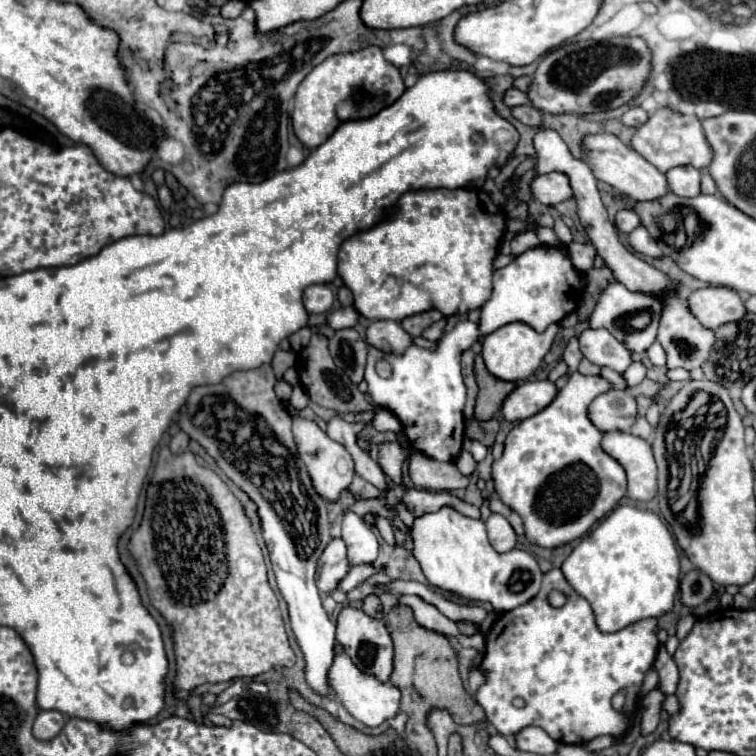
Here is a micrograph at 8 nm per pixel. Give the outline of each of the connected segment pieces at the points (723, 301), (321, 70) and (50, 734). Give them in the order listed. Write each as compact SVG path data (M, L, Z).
M706 286L692 292L688 298L688 310L700 320L700 324L708 330L716 330L726 322L738 322L744 314L744 300L742 296L724 286Z
M366 46L356 52L334 54L320 62L298 86L294 96L292 128L306 148L324 144L334 130L348 120L366 120L392 106L406 86L400 70L384 60L382 48Z
M42 710L36 720L34 720L34 736L38 740L52 740L66 724L64 714L56 712L56 710Z

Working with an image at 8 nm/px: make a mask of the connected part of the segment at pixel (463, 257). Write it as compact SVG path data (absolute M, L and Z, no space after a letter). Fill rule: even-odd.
M458 188L458 190L422 190L422 192L408 192L400 198L398 208L394 212L390 212L388 220L382 220L380 224L376 224L374 228L366 230L366 232L358 232L352 238L348 238L338 254L338 274L342 276L344 284L352 290L354 294L354 308L366 316L368 320L394 320L394 322L402 322L404 318L412 316L412 314L420 314L432 308L438 308L444 316L454 316L454 314L466 314L470 310L480 308L492 294L492 260L498 254L498 246L500 240L504 238L504 228L506 228L506 218L502 214L502 210L490 200L490 196L484 190L478 188Z

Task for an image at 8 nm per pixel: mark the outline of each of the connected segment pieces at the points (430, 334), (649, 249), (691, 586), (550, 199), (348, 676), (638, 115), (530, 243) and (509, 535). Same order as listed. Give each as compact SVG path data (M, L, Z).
M442 318L440 322L434 322L432 326L428 326L428 330L424 330L422 338L436 342L436 340L442 336L442 332L444 332L444 328L446 328L446 322L448 322L448 318Z
M638 226L636 230L632 230L628 234L628 242L630 246L640 252L640 254L646 254L646 256L654 256L654 258L660 258L662 256L662 250L658 248L658 244L652 240L652 236L648 234L648 230L644 226Z
M690 570L680 582L680 600L682 604L692 608L706 602L712 596L712 592L712 580L700 570Z
M552 172L546 176L534 176L530 182L532 196L542 204L558 204L572 198L572 188L568 186L568 178L564 174Z
M340 648L336 652L334 664L330 668L330 686L332 686L334 696L344 704L344 708L368 728L378 728L386 720L394 718L400 710L400 690L396 686L392 686L390 682L382 684L374 676L358 670Z
M640 106L630 108L630 110L622 116L622 122L624 122L626 126L632 126L632 128L642 126L646 120L648 120L648 112L646 112L644 108L640 108Z
M524 232L512 240L512 256L518 256L518 254L522 254L530 248L538 248L538 246L540 246L538 236L534 232Z
M490 514L490 518L486 520L486 530L488 530L488 538L494 550L508 552L516 546L516 532L512 530L512 526L508 524L504 516Z

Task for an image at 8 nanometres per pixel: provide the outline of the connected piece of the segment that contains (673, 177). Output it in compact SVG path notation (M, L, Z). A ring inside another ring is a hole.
M692 166L672 168L672 170L666 172L666 178L668 178L668 188L676 196L692 198L692 196L700 194L700 174Z

